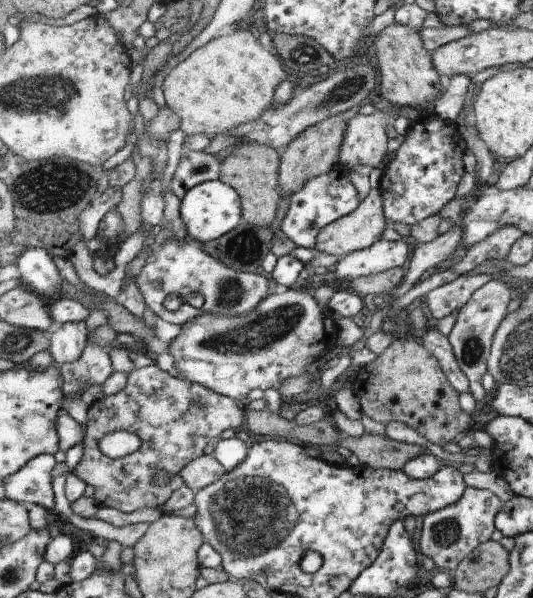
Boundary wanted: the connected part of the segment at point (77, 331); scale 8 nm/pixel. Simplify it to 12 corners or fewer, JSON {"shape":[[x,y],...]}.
{"shape":[[87,322],[56,325],[49,351],[54,364],[79,360]]}

